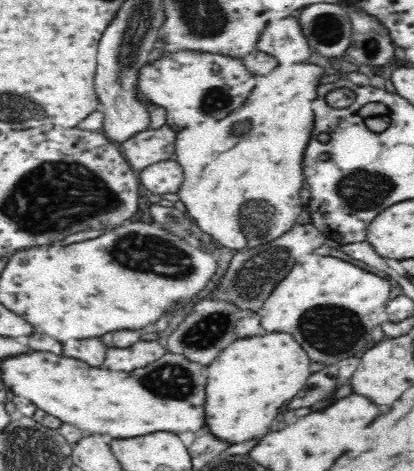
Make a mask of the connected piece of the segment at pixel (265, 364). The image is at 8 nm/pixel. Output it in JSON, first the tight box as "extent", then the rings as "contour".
{"extent":[206,331,313,443],"contour":[[[278,331],[256,334],[256,337],[237,338],[228,345],[208,366],[206,416],[212,415],[212,419],[208,419],[208,425],[212,421],[212,427],[208,427],[207,431],[214,431],[222,439],[230,439],[234,443],[242,443],[249,439],[260,439],[262,443],[268,435],[277,433],[280,421],[276,421],[276,416],[293,397],[296,397],[307,383],[308,377],[313,375],[310,371],[312,361],[302,347],[290,333],[278,333]]]}

